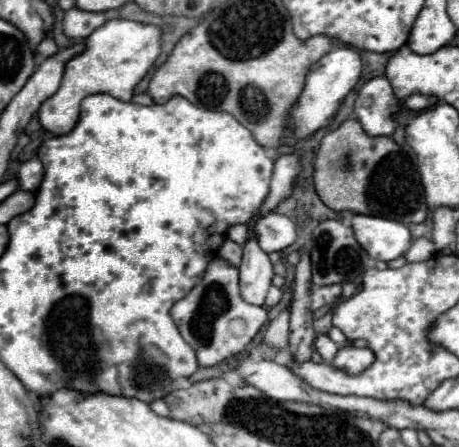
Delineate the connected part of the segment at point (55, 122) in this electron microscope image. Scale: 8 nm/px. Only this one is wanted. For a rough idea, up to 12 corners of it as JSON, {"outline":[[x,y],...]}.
{"outline":[[107,19],[41,105],[53,135],[77,125],[81,101],[131,101],[161,53],[161,31]]}

